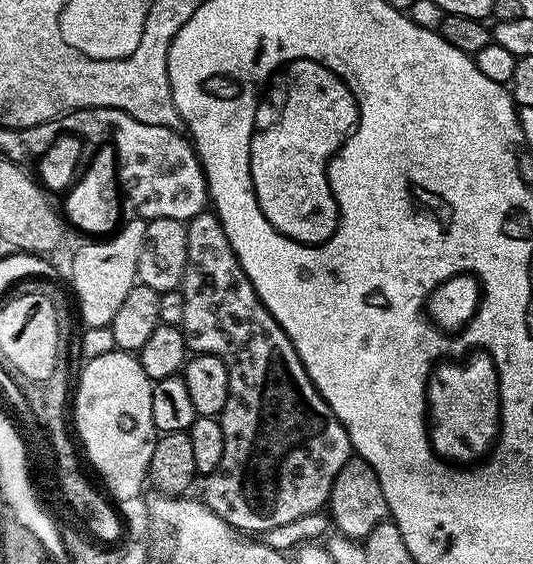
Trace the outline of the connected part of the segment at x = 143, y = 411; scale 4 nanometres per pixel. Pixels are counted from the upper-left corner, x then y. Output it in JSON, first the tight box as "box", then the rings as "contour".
{"box":[74,349,158,499],"contour":[[[112,349],[97,358],[87,359],[84,364],[80,383],[74,386],[79,445],[82,450],[84,445],[93,468],[108,485],[107,493],[113,499],[136,498],[148,482],[150,456],[154,456],[158,437],[152,411],[154,383],[142,372],[139,357],[127,350]]]}

